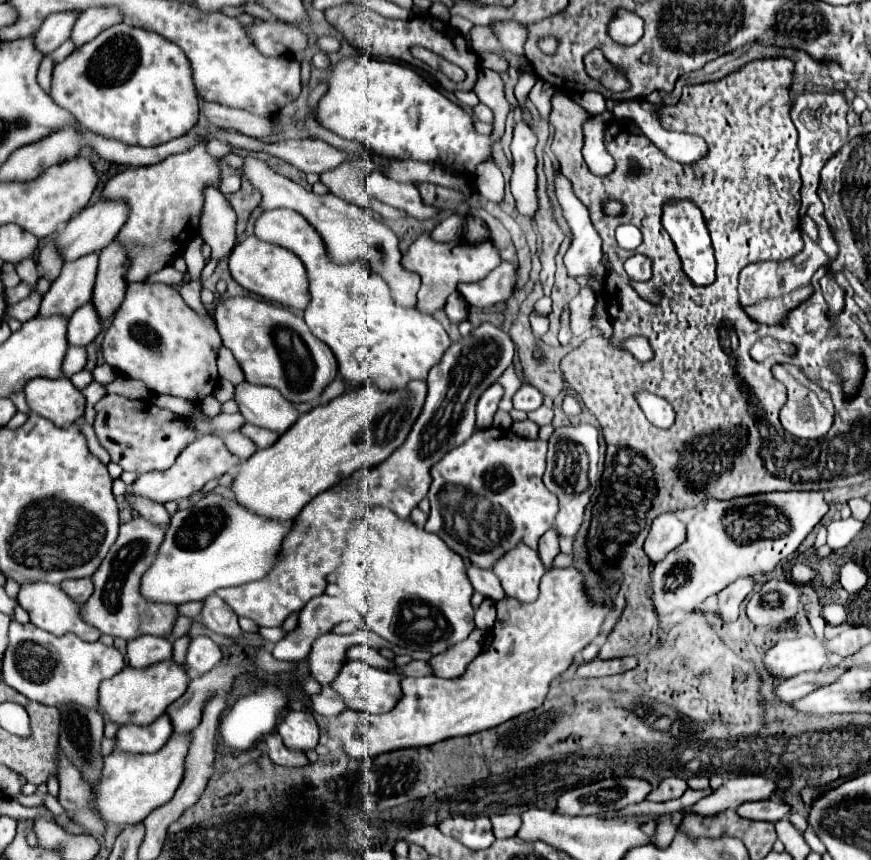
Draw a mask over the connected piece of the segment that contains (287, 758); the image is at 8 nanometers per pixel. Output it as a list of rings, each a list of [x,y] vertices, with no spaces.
[[[271,732],[269,736],[265,736],[265,746],[267,746],[267,754],[269,758],[279,764],[279,766],[305,766],[309,760],[303,752],[291,750],[283,744],[281,736],[277,736],[277,732]]]

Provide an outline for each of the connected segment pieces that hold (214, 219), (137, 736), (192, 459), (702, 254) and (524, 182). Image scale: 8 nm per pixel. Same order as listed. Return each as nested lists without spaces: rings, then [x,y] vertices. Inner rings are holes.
[[[205,188],[205,204],[199,222],[201,238],[211,246],[211,258],[221,262],[235,246],[235,212],[225,196],[215,188]]]
[[[163,714],[153,724],[139,728],[139,726],[127,726],[119,728],[115,734],[115,752],[127,752],[127,754],[151,754],[165,746],[169,740],[173,728],[169,722],[169,716]]]
[[[205,434],[201,438],[197,438],[195,442],[191,442],[185,452],[181,452],[175,460],[175,464],[165,470],[165,472],[149,472],[143,474],[135,480],[135,484],[129,488],[131,496],[143,496],[149,498],[153,502],[165,504],[169,500],[183,500],[189,498],[193,492],[199,492],[209,480],[223,476],[227,470],[231,470],[233,466],[237,466],[241,460],[237,456],[233,456],[231,452],[227,452],[225,444],[213,436],[213,434]]]
[[[689,200],[671,202],[663,210],[663,224],[665,224],[665,230],[671,236],[675,248],[677,248],[677,254],[679,254],[681,266],[683,266],[683,272],[697,286],[711,284],[715,280],[715,262],[711,258],[709,232],[707,232],[707,226],[705,226],[705,220],[703,220],[701,210],[693,202],[689,202]]]
[[[523,120],[517,122],[513,130],[513,142],[511,142],[511,152],[513,152],[511,194],[517,202],[517,210],[529,218],[533,218],[537,212],[537,196],[535,196],[537,160],[533,154],[535,144],[537,144],[537,136],[529,128],[529,124],[525,124]]]

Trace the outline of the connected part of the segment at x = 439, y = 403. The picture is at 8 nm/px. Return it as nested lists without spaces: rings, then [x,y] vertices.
[[[491,324],[477,326],[469,338],[451,344],[447,348],[447,352],[443,354],[441,362],[437,366],[433,366],[429,372],[425,408],[421,410],[421,416],[415,420],[405,444],[401,444],[401,448],[397,448],[381,464],[377,464],[373,468],[361,468],[361,470],[353,472],[349,478],[345,478],[343,482],[329,488],[327,492],[321,492],[317,498],[313,498],[295,518],[291,532],[283,538],[283,544],[281,544],[279,552],[275,554],[273,568],[269,570],[269,574],[263,580],[247,582],[247,584],[233,586],[233,588],[219,588],[217,594],[235,610],[237,616],[251,618],[257,626],[281,626],[291,612],[299,612],[311,598],[321,596],[327,586],[327,580],[325,580],[327,574],[337,568],[343,548],[347,546],[347,536],[353,528],[351,527],[353,518],[361,510],[373,508],[373,506],[387,506],[401,518],[409,516],[409,512],[427,496],[427,490],[431,486],[433,464],[437,464],[437,460],[441,460],[441,456],[445,456],[445,452],[465,444],[465,440],[473,434],[475,404],[477,404],[479,396],[485,392],[485,388],[489,388],[491,384],[495,384],[499,380],[499,376],[503,374],[503,368],[511,366],[513,352],[515,352],[515,346],[513,346],[513,340],[509,338],[509,334],[491,326]]]

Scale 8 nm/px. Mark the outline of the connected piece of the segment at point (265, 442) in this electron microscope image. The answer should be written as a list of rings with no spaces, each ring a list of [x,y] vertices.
[[[245,422],[245,424],[241,426],[241,434],[245,434],[247,438],[251,438],[257,448],[269,448],[269,446],[279,438],[277,432],[271,432],[271,430],[253,426],[253,424],[249,424],[249,422]]]

